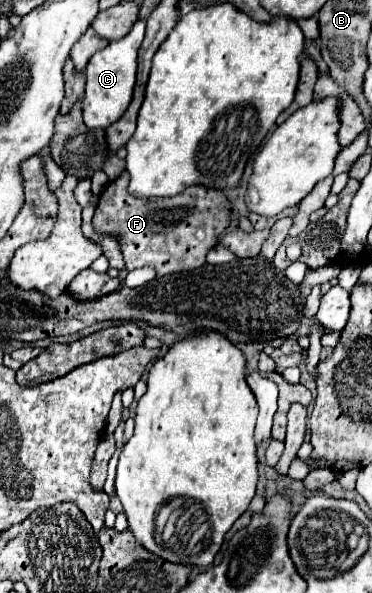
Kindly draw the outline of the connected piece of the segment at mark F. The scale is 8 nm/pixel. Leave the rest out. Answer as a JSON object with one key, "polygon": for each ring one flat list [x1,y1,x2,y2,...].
{"polygon":[[126,171,102,191,92,225,98,233,108,234,120,243,126,269,130,271,148,265,158,271,158,277,162,277,166,273,202,267,206,253,218,241,216,231,220,237,230,225,232,205,228,197,220,189,190,185,176,197,138,199,128,193,128,181,124,177,128,177]]}

